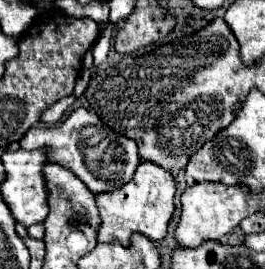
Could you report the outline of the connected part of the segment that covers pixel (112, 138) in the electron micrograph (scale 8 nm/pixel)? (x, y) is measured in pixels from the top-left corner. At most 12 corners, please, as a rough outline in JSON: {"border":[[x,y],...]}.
{"border":[[75,109],[33,127],[23,149],[45,147],[93,195],[133,179],[137,143]]}

